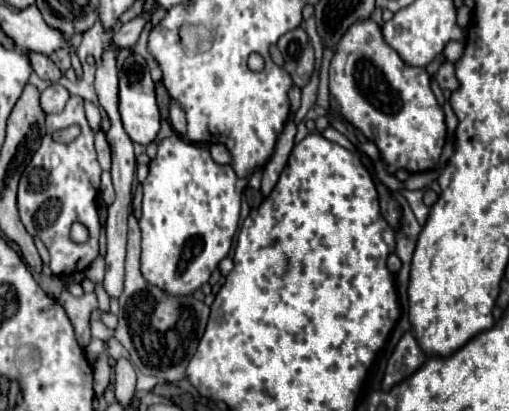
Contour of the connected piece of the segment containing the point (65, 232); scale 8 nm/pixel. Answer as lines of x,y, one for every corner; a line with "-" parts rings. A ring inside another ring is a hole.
71,96
63,112
47,116
49,134
73,124
81,126
81,134
73,142
59,144
51,140
51,136
45,136
41,140
41,146
35,152
31,164
21,174
17,192
17,208
21,214
21,222
31,236
39,236
41,242
47,246
51,256
49,268
55,276
69,276
75,272
83,272
99,256
97,240
101,224
95,200
101,186
101,166
97,162
97,152
93,146
93,130
87,124
81,96
-
75,220
89,230
89,238
83,244
73,242
69,236
71,224

